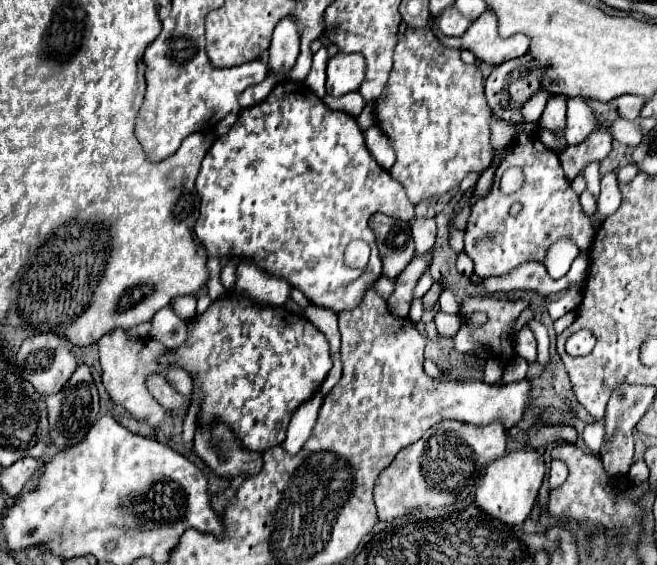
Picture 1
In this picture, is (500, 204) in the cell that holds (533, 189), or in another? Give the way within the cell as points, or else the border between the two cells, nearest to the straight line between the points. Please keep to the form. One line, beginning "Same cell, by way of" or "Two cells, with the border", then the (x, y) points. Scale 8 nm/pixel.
Same cell, by way of (517, 196)

